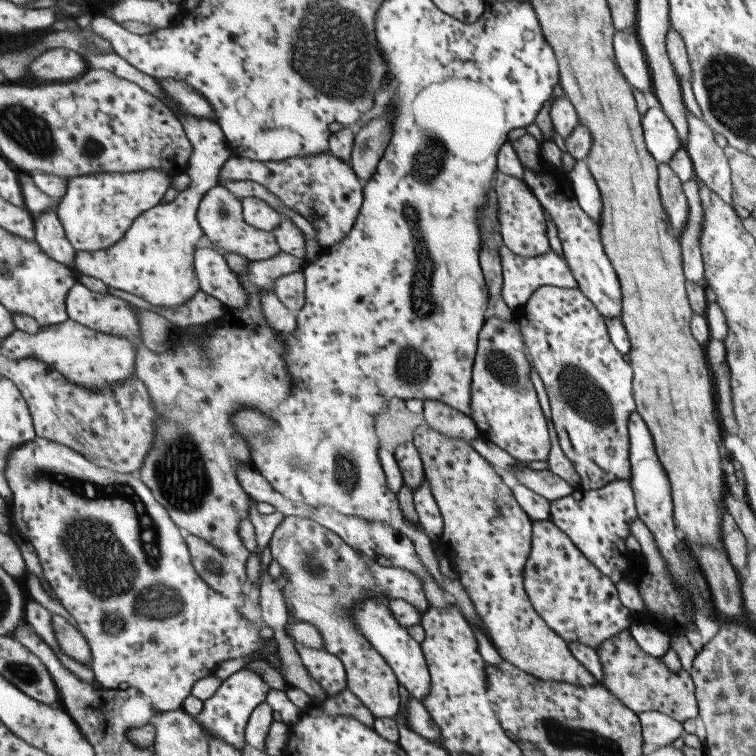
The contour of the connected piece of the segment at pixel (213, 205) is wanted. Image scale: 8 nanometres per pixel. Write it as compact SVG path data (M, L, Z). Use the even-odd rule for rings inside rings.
M219 184L207 192L201 201L198 219L213 246L245 256L251 262L269 260L282 250L274 232L259 230L245 220L242 199L237 198L227 186Z

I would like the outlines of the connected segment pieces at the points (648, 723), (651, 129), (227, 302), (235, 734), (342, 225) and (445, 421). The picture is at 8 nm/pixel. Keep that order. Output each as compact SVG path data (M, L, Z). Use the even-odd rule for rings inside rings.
M649 711L640 712L637 716L640 717L645 744L665 746L683 734L680 722L669 718L665 713Z
M647 108L647 112L643 112L642 115L645 148L652 154L656 164L667 164L671 156L682 146L679 136L660 108Z
M213 247L198 248L194 253L195 270L202 290L218 299L225 308L245 308L249 304L249 296L241 284L239 275L229 266L225 257Z
M243 667L222 681L215 694L210 699L204 701L204 709L197 716L197 722L205 728L207 734L215 734L215 736L223 738L227 744L235 746L237 750L243 750L247 746L245 730L247 730L247 724L249 724L249 718L255 712L255 708L261 702L267 700L272 688L273 686L267 684L263 676L259 676L257 672Z
M331 152L271 162L254 161L233 154L221 170L219 180L253 181L271 190L285 206L302 215L314 227L322 251L328 251L351 234L364 202L364 182L349 162L343 162Z
M436 400L424 401L424 415L431 428L435 428L437 432L441 432L449 438L471 442L482 436L478 424L471 415L459 412L447 403Z

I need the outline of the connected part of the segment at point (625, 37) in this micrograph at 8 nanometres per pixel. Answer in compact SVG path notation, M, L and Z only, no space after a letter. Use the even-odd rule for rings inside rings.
M631 30L617 32L617 40L613 40L613 48L617 48L617 64L625 75L625 80L637 88L639 92L647 94L651 90L651 76L645 62L643 48Z

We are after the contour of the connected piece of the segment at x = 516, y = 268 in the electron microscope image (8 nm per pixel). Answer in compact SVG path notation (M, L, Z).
M505 243L501 244L499 252L501 252L504 272L503 300L514 312L520 313L535 291L542 286L549 285L573 290L575 286L579 286L565 255L561 256L557 252L548 251L536 256L522 256L512 251Z

